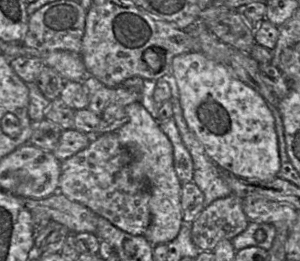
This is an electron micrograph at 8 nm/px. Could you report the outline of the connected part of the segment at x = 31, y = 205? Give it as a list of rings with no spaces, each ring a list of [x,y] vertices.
[[[60,192],[42,199],[20,199],[30,212],[45,212],[50,221],[62,224],[70,234],[96,234],[99,216],[79,202],[69,200]]]

